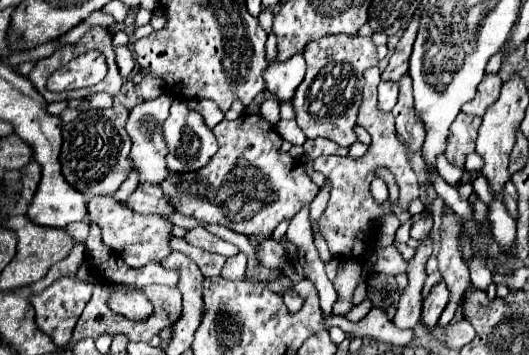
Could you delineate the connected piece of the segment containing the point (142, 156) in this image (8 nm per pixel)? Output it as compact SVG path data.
M162 94L154 100L140 102L130 110L128 122L126 122L126 132L132 138L132 152L130 158L134 162L134 168L140 172L140 182L148 184L158 184L168 176L166 168L166 144L162 138L162 122L169 116L169 108L172 100L167 94Z

